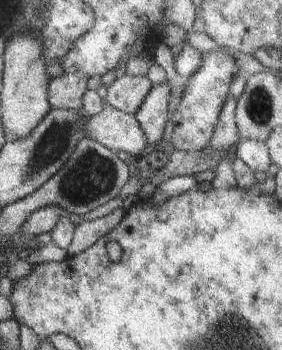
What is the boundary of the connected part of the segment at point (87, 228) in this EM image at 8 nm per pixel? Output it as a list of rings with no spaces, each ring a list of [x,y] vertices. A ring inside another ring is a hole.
[[[116,208],[104,217],[92,221],[76,220],[76,227],[73,234],[73,241],[68,247],[68,257],[76,256],[96,244],[100,238],[106,238],[124,218],[126,211],[123,208]]]

